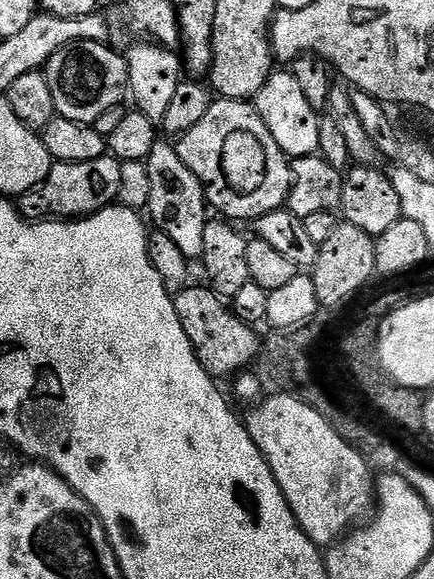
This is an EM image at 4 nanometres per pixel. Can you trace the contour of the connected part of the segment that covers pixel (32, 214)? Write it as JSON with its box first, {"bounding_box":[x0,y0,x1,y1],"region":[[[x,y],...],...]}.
{"bounding_box":[17,155,121,222],"region":[[[110,155],[101,159],[89,159],[89,163],[54,162],[44,181],[17,198],[17,208],[32,222],[92,217],[116,200],[118,188],[121,187],[121,169],[118,159]]]}

